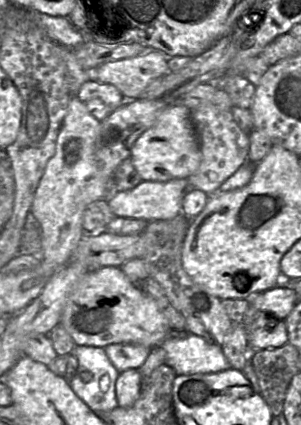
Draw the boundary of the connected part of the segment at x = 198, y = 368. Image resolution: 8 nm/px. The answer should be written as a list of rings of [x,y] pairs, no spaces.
[[[171,332],[170,336],[160,346],[166,353],[164,364],[173,368],[177,375],[213,373],[230,368],[230,364],[224,356],[220,345],[210,344],[192,333],[179,334],[178,332]]]

